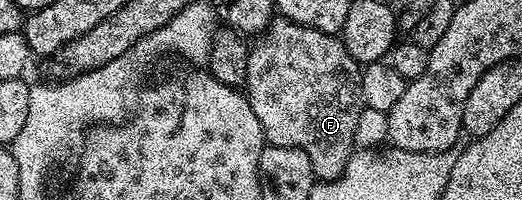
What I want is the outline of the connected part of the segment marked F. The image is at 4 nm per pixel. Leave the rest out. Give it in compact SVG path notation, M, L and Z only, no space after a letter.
M282 18L272 19L267 31L254 44L247 54L245 95L261 122L264 141L273 148L305 150L316 177L320 181L333 180L353 155L355 127L361 111L361 65L352 58L338 35Z

